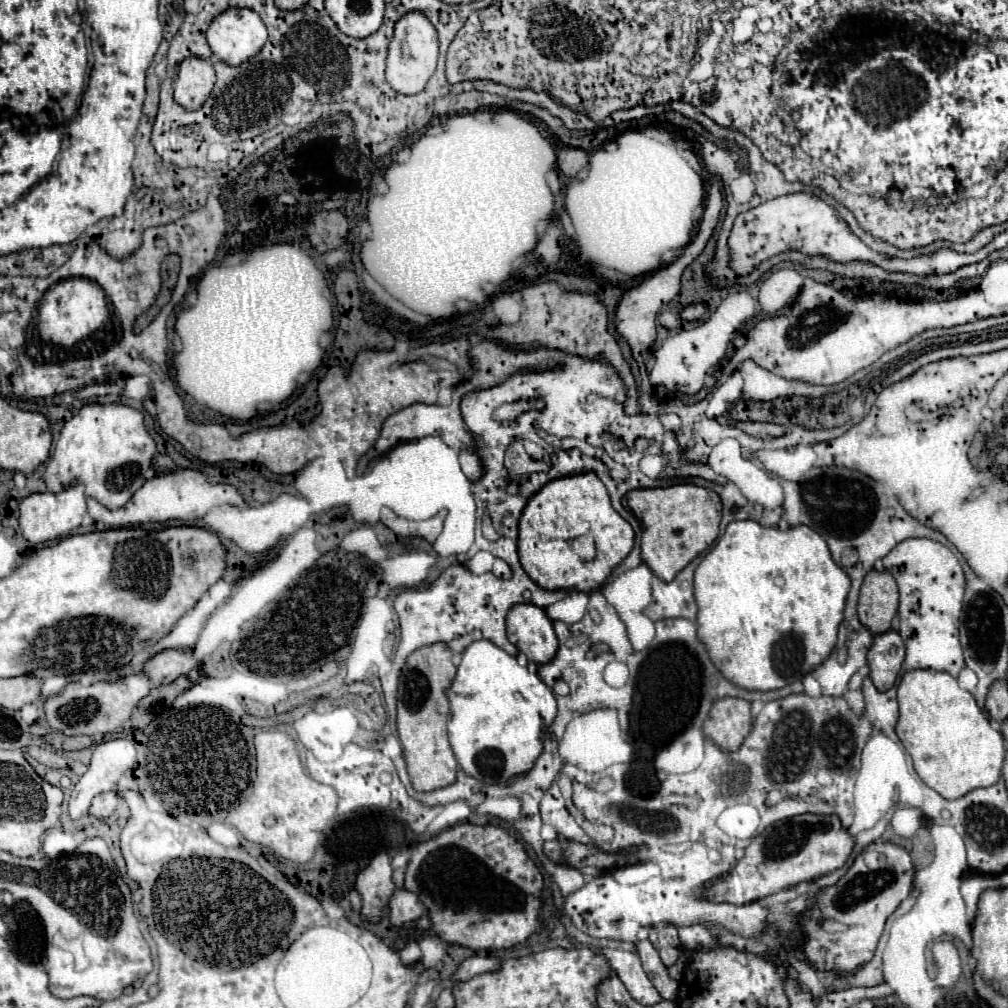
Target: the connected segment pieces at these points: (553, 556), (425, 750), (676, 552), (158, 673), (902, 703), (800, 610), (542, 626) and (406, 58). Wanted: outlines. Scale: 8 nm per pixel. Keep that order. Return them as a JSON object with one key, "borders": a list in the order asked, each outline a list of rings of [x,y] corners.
{"borders":[[[[593,472],[547,482],[531,496],[519,522],[521,566],[545,590],[599,590],[633,546],[631,524],[613,510],[607,488]]],[[[433,644],[419,648],[407,658],[401,670],[399,700],[397,700],[397,728],[401,732],[401,742],[405,750],[407,772],[411,776],[413,788],[417,792],[431,792],[433,788],[445,788],[457,780],[457,760],[447,738],[447,716],[449,700],[447,688],[455,676],[453,654],[447,644]]],[[[693,484],[633,490],[625,494],[623,506],[633,510],[633,514],[641,520],[641,558],[663,582],[673,580],[673,576],[677,576],[677,572],[681,572],[681,568],[685,568],[685,564],[689,564],[695,556],[707,550],[719,534],[721,498],[715,492]]],[[[163,650],[145,662],[143,672],[149,676],[153,686],[161,686],[161,684],[171,684],[179,676],[189,674],[189,670],[193,670],[195,666],[197,662],[191,656],[191,652]]],[[[911,670],[903,674],[897,686],[899,700],[899,722],[897,736],[913,758],[913,766],[921,780],[937,790],[943,798],[953,800],[961,798],[975,788],[993,786],[1001,778],[1001,766],[1005,760],[1005,740],[999,730],[991,726],[987,714],[977,706],[971,692],[963,690],[959,682],[947,672],[929,672],[929,670]]],[[[737,520],[737,522],[731,522],[727,526],[723,538],[707,552],[707,556],[701,560],[701,564],[695,570],[695,602],[699,608],[697,636],[701,636],[701,642],[705,644],[715,668],[735,686],[745,688],[745,690],[759,690],[759,692],[779,690],[791,682],[801,680],[805,674],[809,674],[813,668],[817,668],[817,664],[823,664],[823,660],[831,654],[831,650],[835,648],[835,642],[837,642],[839,624],[843,620],[843,610],[845,610],[849,586],[851,586],[849,576],[833,562],[825,540],[809,526],[795,526],[789,530],[779,530],[779,528],[765,528],[753,520]]],[[[517,604],[509,610],[507,638],[535,664],[547,664],[559,648],[553,622],[533,604]]],[[[409,12],[405,18],[401,18],[395,24],[395,36],[389,44],[389,54],[387,54],[387,82],[391,88],[399,94],[411,96],[417,94],[425,88],[427,80],[435,72],[437,66],[437,32],[433,24],[419,12]]]]}

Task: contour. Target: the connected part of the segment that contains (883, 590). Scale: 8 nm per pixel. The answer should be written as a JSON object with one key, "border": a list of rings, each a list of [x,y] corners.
{"border":[[[871,570],[861,586],[859,594],[859,620],[873,634],[891,630],[891,620],[897,614],[897,584],[893,576],[883,570]]]}

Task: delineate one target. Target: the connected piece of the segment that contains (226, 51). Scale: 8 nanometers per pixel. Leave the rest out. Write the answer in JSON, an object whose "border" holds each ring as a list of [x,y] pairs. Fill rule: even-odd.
{"border":[[[229,8],[211,22],[207,42],[215,58],[229,66],[237,66],[263,48],[267,30],[257,12],[249,8]]]}

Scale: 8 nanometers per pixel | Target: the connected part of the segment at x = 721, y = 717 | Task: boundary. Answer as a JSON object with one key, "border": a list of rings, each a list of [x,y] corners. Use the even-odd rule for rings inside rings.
{"border":[[[741,698],[715,700],[705,722],[703,734],[721,750],[735,752],[747,738],[753,726],[751,704]]]}

